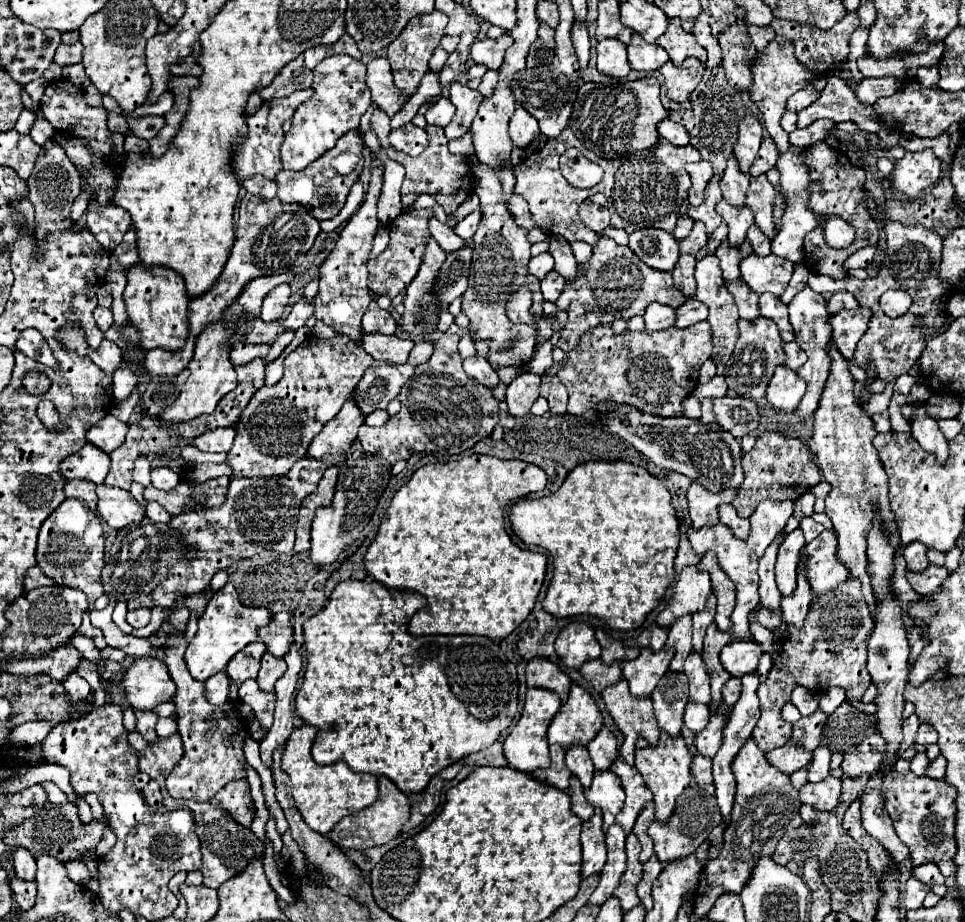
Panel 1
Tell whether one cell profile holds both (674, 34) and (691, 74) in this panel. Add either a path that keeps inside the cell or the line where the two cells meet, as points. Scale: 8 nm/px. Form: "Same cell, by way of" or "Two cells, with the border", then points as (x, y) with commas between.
Two cells, with the border (670, 60), (673, 62), (673, 65), (681, 66), (689, 57), (695, 57), (695, 59), (698, 59), (701, 63), (704, 64)

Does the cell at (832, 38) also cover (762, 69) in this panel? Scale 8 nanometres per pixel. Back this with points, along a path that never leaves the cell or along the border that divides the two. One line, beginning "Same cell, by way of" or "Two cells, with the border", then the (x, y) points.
Two cells, with the border (776, 35), (782, 35), (794, 43), (794, 54), (797, 61), (805, 65), (813, 73), (814, 78)

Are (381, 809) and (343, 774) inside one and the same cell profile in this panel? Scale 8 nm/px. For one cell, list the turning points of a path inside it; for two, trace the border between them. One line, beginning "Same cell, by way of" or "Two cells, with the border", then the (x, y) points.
Two cells, with the border (328, 835), (329, 831), (341, 819), (366, 809), (377, 800), (379, 796), (377, 776)

